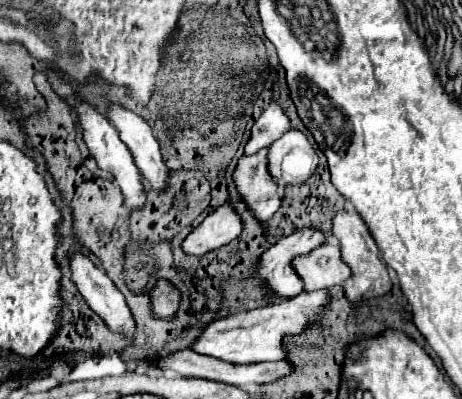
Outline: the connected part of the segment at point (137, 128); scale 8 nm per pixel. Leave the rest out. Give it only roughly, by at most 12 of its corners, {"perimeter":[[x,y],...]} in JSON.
{"perimeter":[[119,102],[109,120],[153,190],[165,188],[167,166],[151,124]]}

